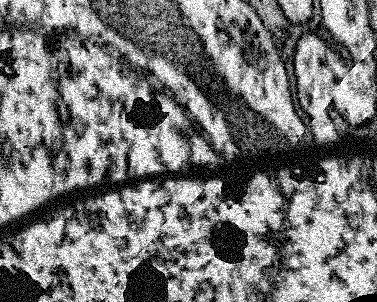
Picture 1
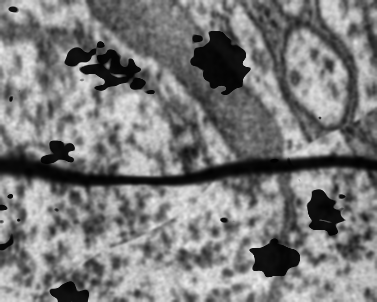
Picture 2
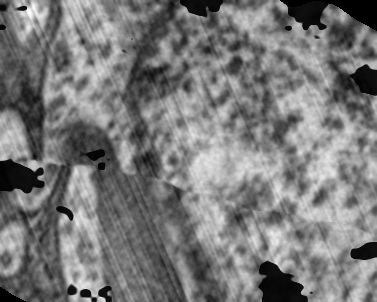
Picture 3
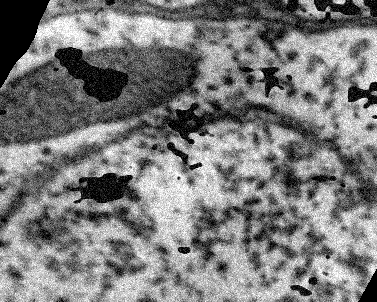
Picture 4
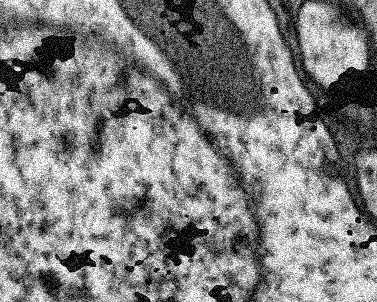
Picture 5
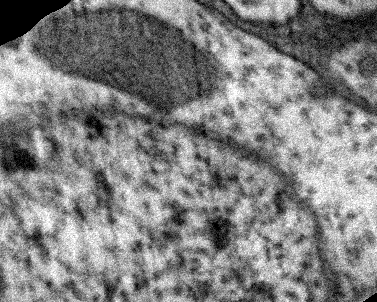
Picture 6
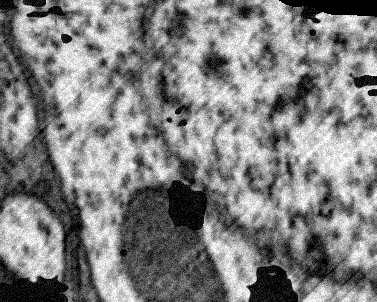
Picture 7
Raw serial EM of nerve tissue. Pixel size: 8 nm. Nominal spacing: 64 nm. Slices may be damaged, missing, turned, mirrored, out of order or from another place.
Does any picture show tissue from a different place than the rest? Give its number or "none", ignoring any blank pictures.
none

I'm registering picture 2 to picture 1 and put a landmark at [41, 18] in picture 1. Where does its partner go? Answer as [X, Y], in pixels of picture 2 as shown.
[34, 16]

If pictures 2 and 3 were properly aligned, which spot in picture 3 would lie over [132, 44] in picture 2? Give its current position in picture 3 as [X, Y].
[175, 279]

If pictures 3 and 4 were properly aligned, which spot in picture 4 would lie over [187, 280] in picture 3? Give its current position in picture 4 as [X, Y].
[61, 141]

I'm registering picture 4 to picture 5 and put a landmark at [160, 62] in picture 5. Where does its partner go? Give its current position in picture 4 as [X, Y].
[97, 133]

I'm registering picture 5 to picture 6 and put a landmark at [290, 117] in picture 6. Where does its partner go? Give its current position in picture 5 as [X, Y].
[292, 179]

